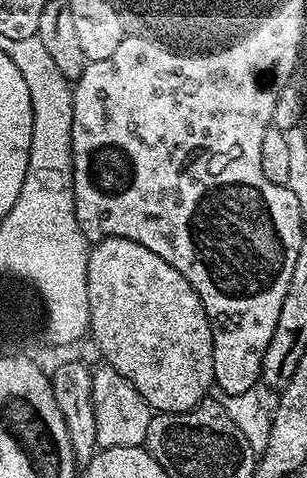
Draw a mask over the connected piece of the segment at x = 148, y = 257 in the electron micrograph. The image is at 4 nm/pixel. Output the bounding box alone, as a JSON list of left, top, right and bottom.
[86,238,214,412]

